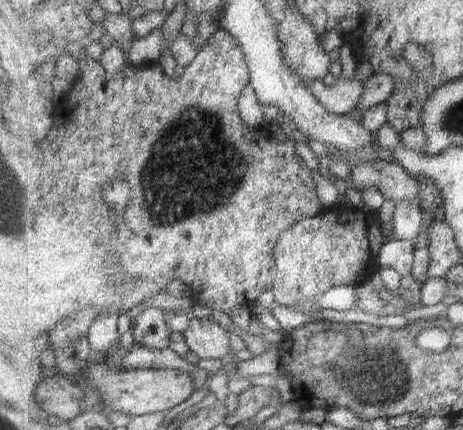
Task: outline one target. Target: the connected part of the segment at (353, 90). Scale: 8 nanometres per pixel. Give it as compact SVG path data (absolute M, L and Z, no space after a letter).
M355 75L350 78L335 78L331 85L324 84L322 79L313 80L308 84L309 89L317 95L317 99L328 111L351 116L355 106L364 94L364 83Z

